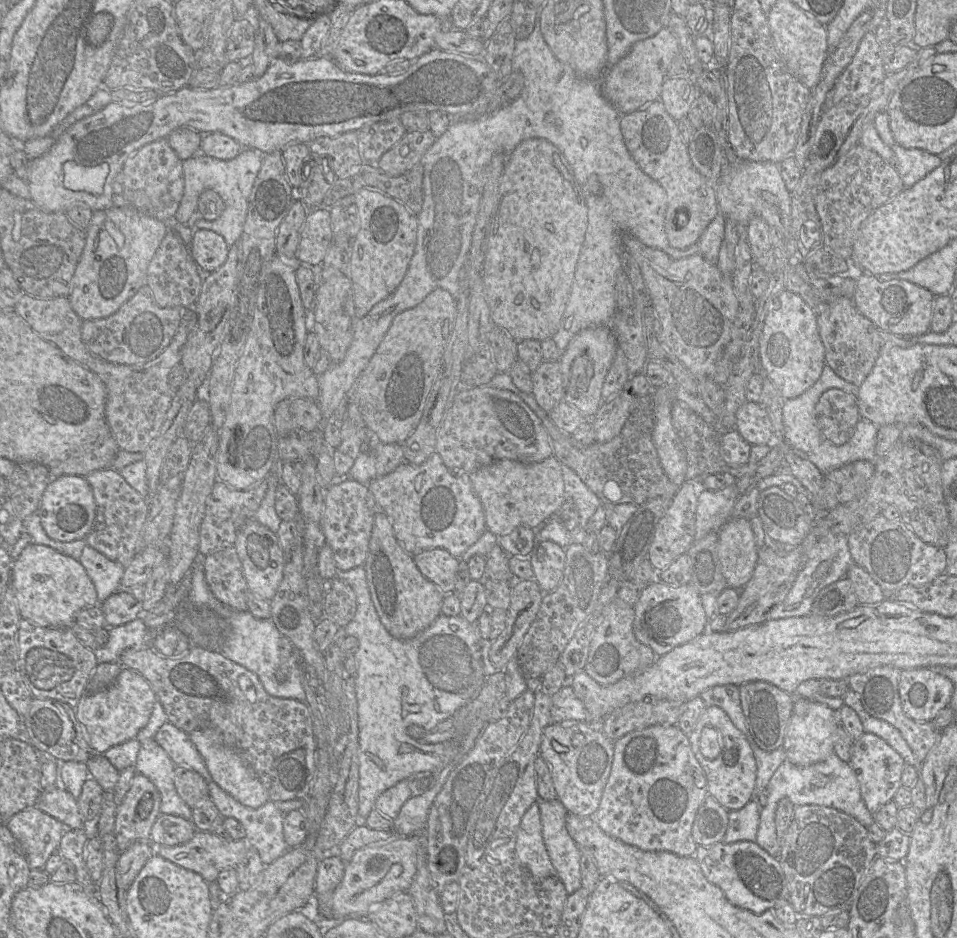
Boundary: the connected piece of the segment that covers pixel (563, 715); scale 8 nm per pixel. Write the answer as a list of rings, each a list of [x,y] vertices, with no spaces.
[[[571,685],[563,686],[552,699],[550,708],[552,723],[580,720],[589,724],[590,716],[584,703],[576,696]]]

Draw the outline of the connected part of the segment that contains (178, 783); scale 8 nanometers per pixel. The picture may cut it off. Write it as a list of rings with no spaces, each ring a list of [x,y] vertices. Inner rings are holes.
[[[176,766],[174,785],[178,795],[192,809],[201,801],[210,797],[205,779],[197,772]]]

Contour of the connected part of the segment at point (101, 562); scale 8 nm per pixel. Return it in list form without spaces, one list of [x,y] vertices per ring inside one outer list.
[[[89,545],[83,548],[79,561],[95,586],[97,605],[103,603],[121,586],[125,567],[120,563],[110,560]]]

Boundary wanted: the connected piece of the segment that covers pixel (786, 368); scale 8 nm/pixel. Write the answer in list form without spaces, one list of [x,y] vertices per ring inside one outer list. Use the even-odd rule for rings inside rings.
[[[784,289],[769,309],[759,341],[760,371],[771,380],[784,400],[795,398],[813,386],[825,366],[817,313],[799,295]]]

